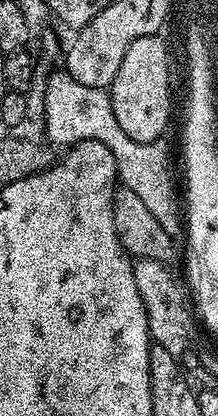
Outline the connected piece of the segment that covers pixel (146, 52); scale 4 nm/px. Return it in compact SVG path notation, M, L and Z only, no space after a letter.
M162 34L141 37L129 45L124 60L121 61L120 71L109 86L111 104L119 117L119 122L137 141L153 143L164 138L163 130L171 119L171 59L167 56L167 43Z

